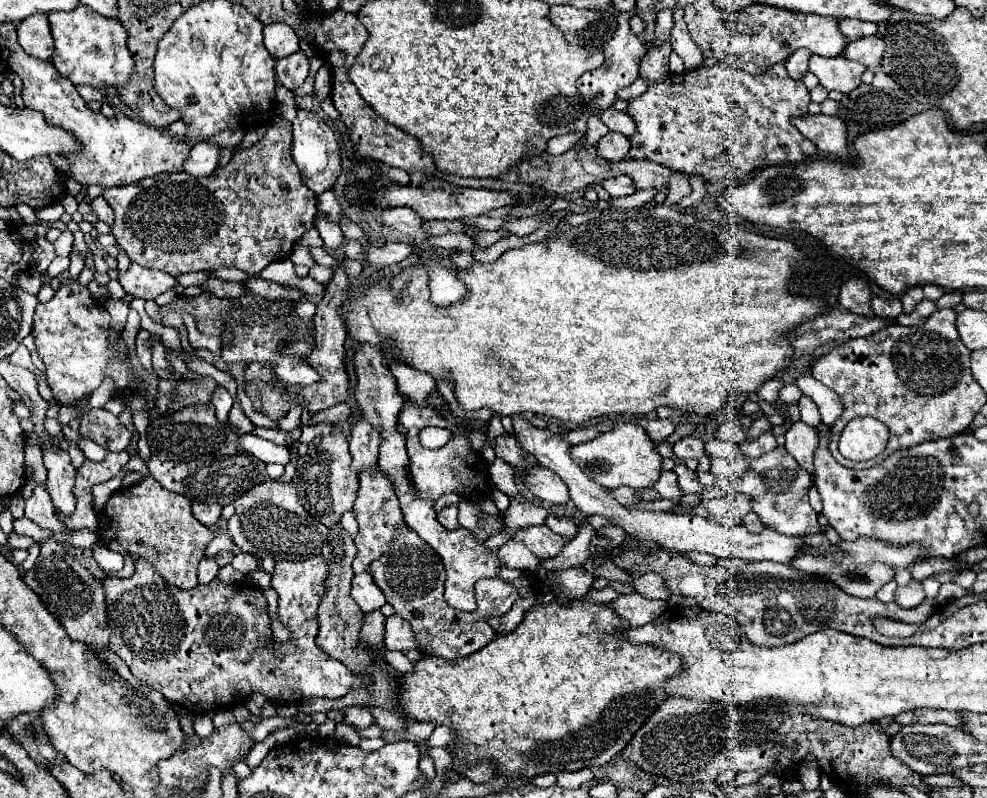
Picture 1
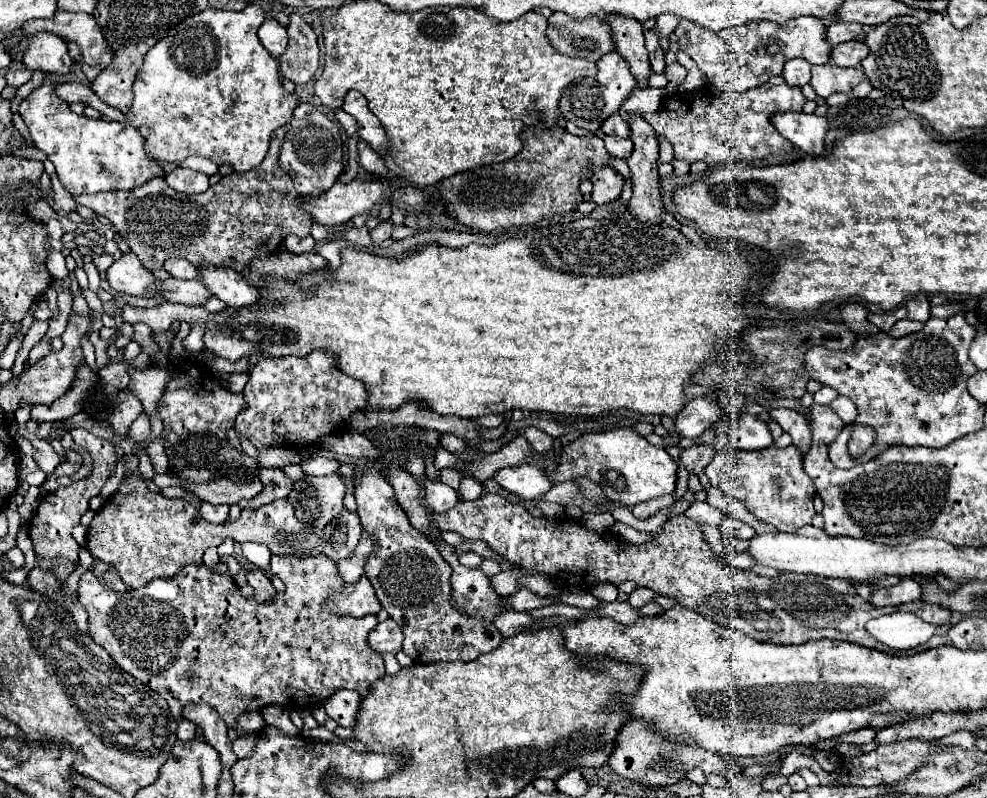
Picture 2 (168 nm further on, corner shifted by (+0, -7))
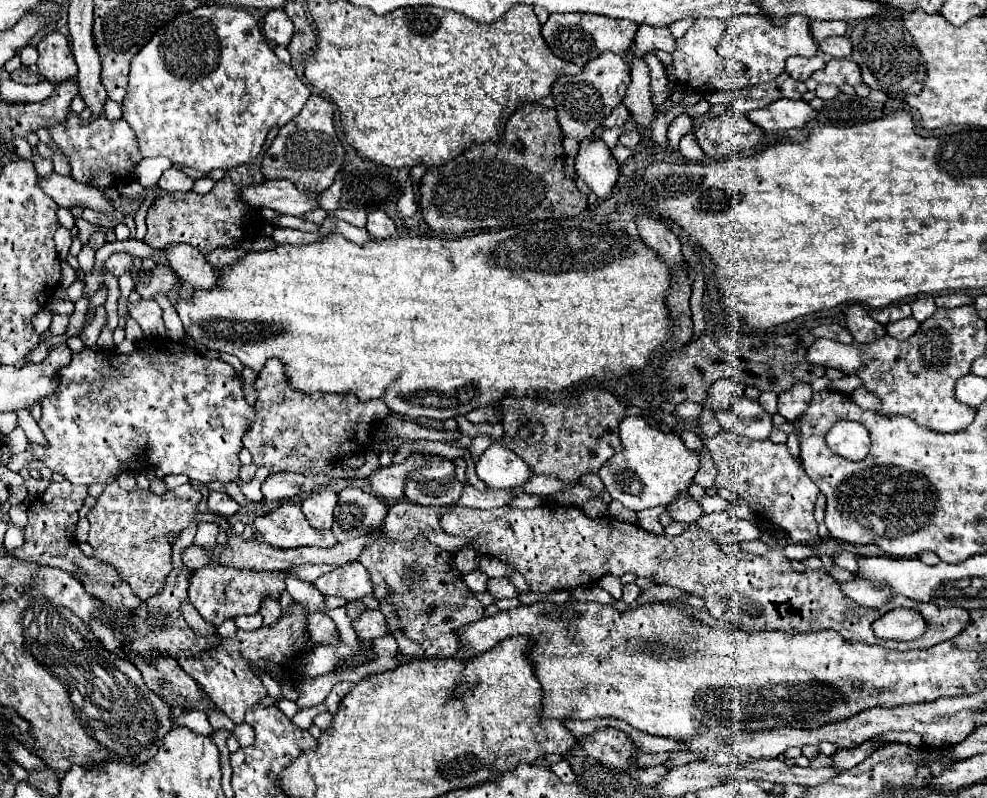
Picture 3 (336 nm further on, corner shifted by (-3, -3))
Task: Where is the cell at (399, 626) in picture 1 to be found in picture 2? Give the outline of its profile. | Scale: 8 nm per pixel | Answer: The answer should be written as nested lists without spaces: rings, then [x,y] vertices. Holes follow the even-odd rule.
[[[395,620],[379,622],[375,630],[369,634],[369,646],[381,654],[385,652],[397,654],[401,650],[401,642],[403,642],[403,632]]]

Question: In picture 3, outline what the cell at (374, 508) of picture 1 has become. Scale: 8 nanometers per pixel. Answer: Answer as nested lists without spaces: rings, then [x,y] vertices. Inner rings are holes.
[[[322,564],[322,566],[294,566],[294,568],[290,568],[288,572],[292,572],[294,576],[298,576],[300,580],[304,580],[304,582],[314,582],[316,578],[320,578],[322,574],[326,574],[326,572],[332,572],[336,566],[328,566],[328,564]]]

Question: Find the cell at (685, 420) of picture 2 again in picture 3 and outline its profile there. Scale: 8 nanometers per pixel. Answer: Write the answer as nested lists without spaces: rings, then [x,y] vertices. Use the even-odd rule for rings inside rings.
[[[724,378],[718,380],[712,388],[710,388],[710,396],[704,402],[704,408],[710,410],[726,410],[732,406],[734,398],[740,398],[744,394],[744,384],[738,382],[736,378]]]

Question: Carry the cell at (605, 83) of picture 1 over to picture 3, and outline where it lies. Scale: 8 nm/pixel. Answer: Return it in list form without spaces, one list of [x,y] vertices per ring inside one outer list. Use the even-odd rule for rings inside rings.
[[[604,52],[596,60],[590,60],[580,74],[574,76],[558,76],[552,88],[554,110],[558,114],[558,124],[566,138],[588,138],[594,132],[586,132],[586,124],[592,128],[600,126],[602,120],[618,106],[626,94],[626,86],[630,84],[630,64],[612,52]]]

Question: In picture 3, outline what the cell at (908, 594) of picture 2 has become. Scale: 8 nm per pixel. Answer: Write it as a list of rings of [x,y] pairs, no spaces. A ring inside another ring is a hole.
[[[850,580],[850,582],[840,582],[842,592],[852,598],[852,602],[858,602],[858,606],[868,606],[868,608],[880,608],[884,602],[890,600],[890,590],[888,588],[876,588],[868,580]]]

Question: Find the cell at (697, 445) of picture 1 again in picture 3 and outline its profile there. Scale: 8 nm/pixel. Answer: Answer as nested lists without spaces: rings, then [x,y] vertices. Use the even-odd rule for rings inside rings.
[[[706,448],[700,450],[700,470],[694,476],[694,482],[700,484],[702,488],[712,488],[714,486],[714,478],[716,478],[716,466],[708,454]]]

